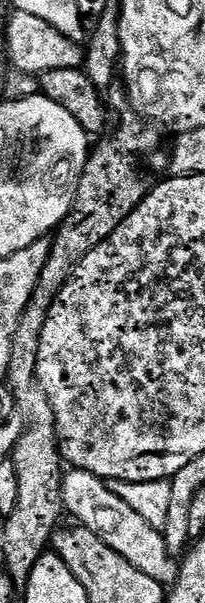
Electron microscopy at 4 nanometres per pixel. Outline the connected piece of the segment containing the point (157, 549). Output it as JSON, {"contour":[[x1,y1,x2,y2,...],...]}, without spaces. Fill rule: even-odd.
{"contour":[[80,468,64,471,63,506,66,515,75,519,72,521,92,531,101,542,112,547,137,570,141,570,141,573,147,574,164,586,175,583,179,576,180,561,167,548,162,531,145,522,145,518,141,518,141,514,137,514,137,510,133,510,129,502,117,498,117,494,107,488,106,480]]}

